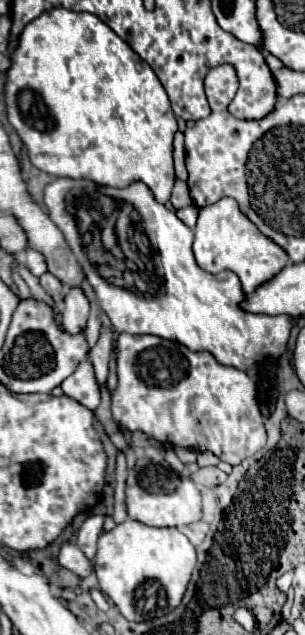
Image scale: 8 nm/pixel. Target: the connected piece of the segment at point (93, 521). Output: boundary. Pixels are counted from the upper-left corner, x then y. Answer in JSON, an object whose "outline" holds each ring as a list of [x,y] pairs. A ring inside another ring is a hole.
{"outline":[[[90,515],[84,521],[84,525],[80,527],[76,545],[82,549],[82,553],[88,559],[94,559],[94,555],[96,555],[96,541],[102,533],[102,525],[104,525],[104,515]]]}

